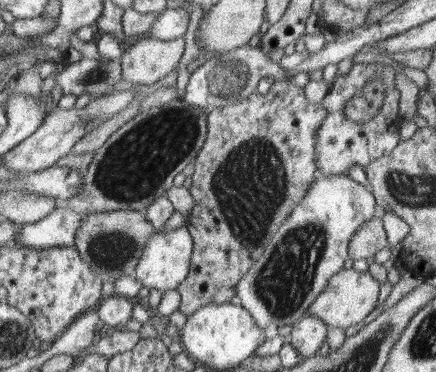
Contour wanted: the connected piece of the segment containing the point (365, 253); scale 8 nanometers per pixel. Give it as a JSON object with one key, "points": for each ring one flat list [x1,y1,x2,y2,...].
{"points":[[380,218,369,219,352,236,348,246,349,257,355,259,366,259,376,255,381,249,389,247,388,236]]}

